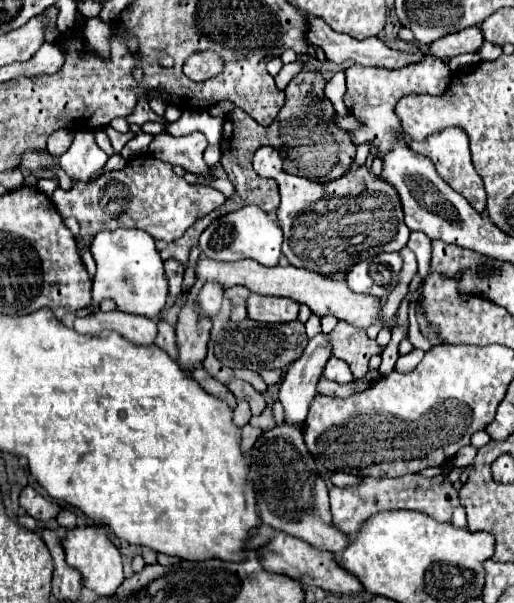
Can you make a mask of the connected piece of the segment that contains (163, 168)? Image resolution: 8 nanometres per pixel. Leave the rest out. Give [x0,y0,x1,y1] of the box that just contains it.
[52,154,224,244]

